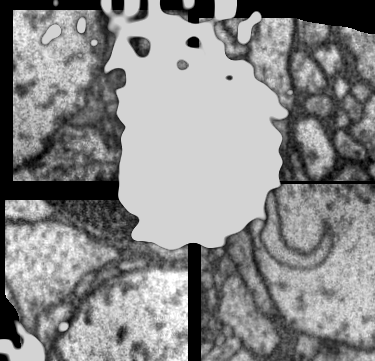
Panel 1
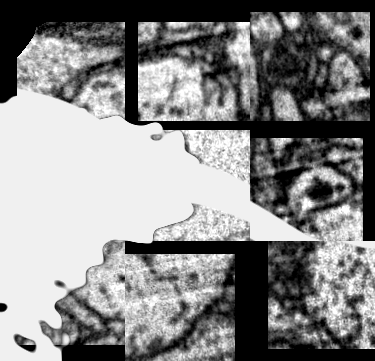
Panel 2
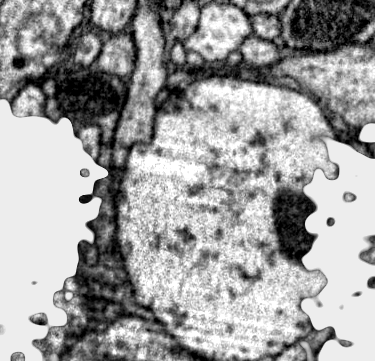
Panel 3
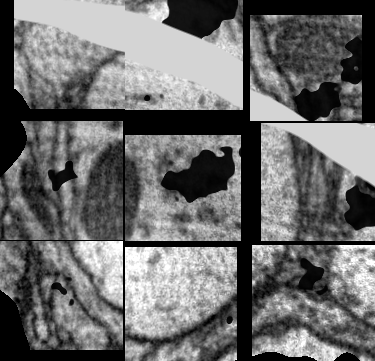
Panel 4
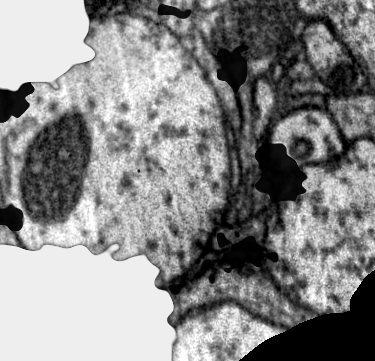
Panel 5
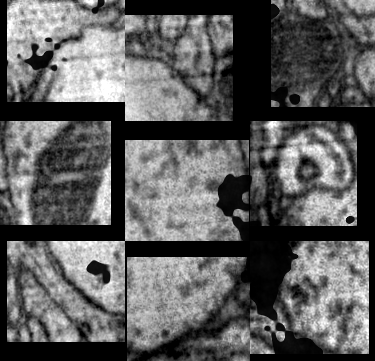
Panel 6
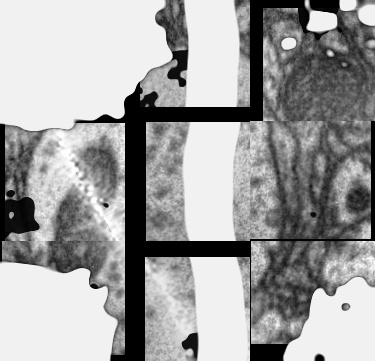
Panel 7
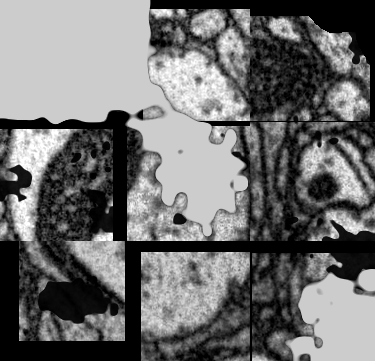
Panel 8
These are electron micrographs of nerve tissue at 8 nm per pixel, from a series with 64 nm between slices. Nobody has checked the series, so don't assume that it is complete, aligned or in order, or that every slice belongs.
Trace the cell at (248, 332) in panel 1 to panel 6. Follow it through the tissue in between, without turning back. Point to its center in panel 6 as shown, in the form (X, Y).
(64, 334)

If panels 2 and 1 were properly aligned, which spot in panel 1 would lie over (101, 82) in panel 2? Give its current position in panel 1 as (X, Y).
(109, 282)

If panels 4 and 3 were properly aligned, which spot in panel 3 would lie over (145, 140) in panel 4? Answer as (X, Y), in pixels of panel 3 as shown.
(256, 159)

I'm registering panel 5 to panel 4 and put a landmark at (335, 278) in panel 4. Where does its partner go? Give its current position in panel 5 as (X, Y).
(272, 242)

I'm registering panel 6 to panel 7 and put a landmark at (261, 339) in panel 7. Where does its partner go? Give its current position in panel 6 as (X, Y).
(225, 354)

